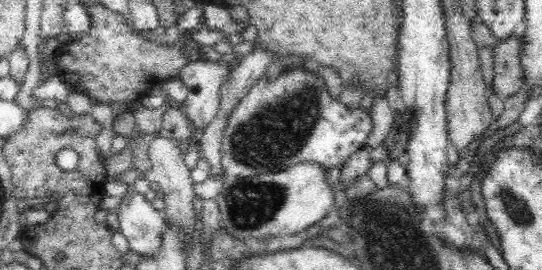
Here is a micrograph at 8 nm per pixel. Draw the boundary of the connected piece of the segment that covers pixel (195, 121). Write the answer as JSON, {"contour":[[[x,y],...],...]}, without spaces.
{"contour":[[[200,59],[194,63],[187,63],[186,66],[180,69],[179,74],[175,76],[175,78],[180,79],[188,87],[184,108],[188,123],[192,127],[192,134],[188,138],[178,141],[178,149],[180,149],[182,158],[185,158],[192,148],[197,147],[198,138],[202,130],[212,122],[216,112],[218,112],[218,92],[231,69],[233,68],[226,66],[226,64],[214,64],[214,62]]]}

